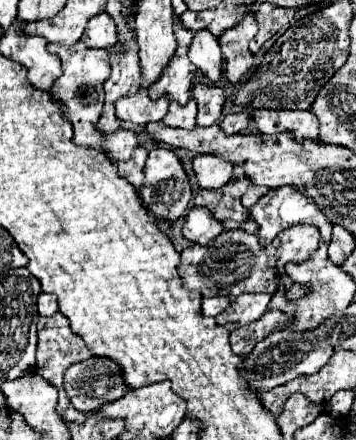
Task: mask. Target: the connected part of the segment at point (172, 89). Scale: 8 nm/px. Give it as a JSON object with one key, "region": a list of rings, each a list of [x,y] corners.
{"region":[[[175,26],[175,34],[177,34],[175,58],[171,58],[171,66],[167,66],[167,72],[163,72],[163,78],[159,78],[159,82],[155,82],[155,86],[151,86],[149,98],[157,100],[165,94],[171,100],[179,102],[181,106],[185,106],[189,102],[191,82],[197,76],[195,64],[191,64],[191,60],[187,56],[187,50],[191,46],[195,32],[185,30],[181,26]]]}

